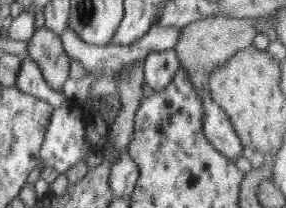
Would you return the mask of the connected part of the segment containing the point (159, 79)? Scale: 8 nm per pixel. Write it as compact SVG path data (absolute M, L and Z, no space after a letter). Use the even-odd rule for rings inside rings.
M174 49L149 53L143 59L144 80L149 85L150 94L164 90L174 79L181 64Z

